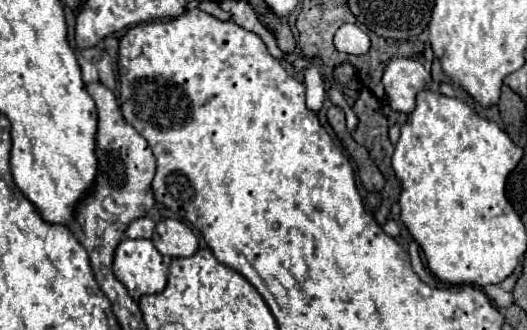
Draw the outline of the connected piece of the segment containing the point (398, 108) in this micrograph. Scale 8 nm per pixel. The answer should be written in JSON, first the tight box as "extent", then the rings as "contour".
{"extent":[383,58,429,114],"contour":[[[393,58],[385,64],[383,86],[387,102],[395,112],[411,114],[415,108],[415,96],[427,86],[429,74],[421,62],[411,58]]]}

